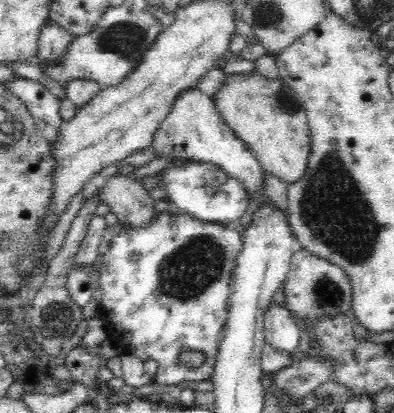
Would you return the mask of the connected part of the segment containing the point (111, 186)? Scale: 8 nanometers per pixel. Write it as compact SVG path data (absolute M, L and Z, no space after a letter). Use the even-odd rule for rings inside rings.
M124 172L108 177L103 186L102 203L109 206L109 211L117 215L119 223L129 230L150 227L161 212L154 211L154 199L148 189Z

